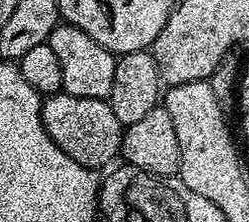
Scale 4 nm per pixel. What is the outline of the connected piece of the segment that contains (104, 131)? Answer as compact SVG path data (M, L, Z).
M59 92L49 95L43 101L41 115L48 136L52 136L56 145L65 154L72 156L76 164L103 168L102 166L106 165L109 167L115 161L114 157L119 157L124 127L117 122L116 115L106 100Z

